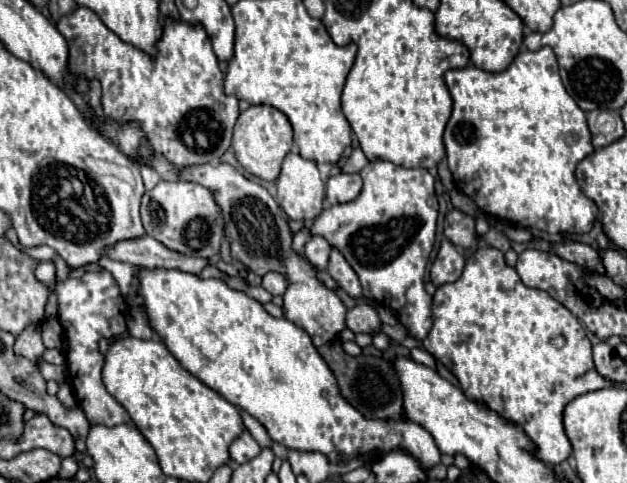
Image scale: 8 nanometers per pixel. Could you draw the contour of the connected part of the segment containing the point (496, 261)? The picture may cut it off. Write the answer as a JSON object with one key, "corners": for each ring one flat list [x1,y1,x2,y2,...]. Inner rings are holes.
{"corners":[[493,247,475,251,455,283,437,287,433,295,433,327,423,339,423,347,459,379,463,393,471,401,477,401,505,421,519,425,531,439,535,457,549,467,563,463,571,455,571,443,561,421,565,405,583,393,609,387,609,383,595,371,591,341,579,319,549,293,523,285,515,269,505,265,503,253],[557,335,565,337,563,347,551,343]]}

